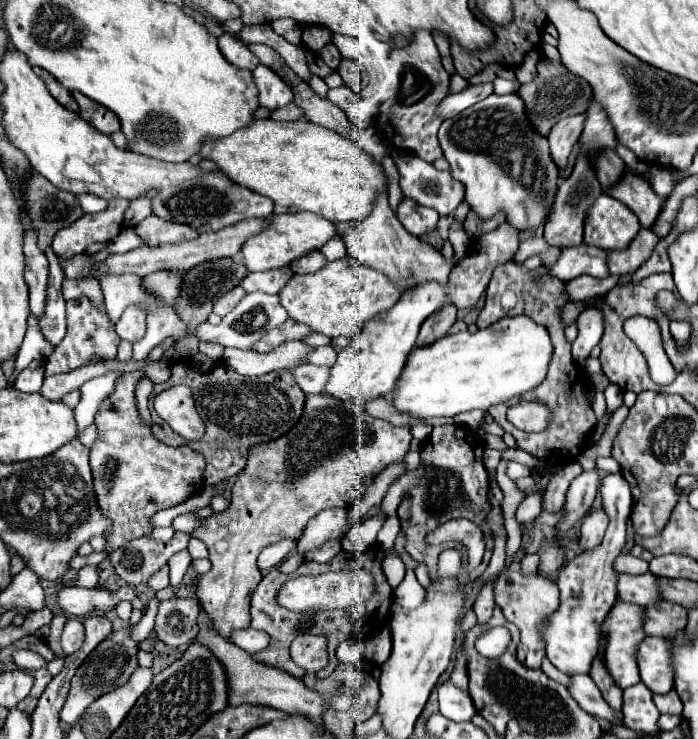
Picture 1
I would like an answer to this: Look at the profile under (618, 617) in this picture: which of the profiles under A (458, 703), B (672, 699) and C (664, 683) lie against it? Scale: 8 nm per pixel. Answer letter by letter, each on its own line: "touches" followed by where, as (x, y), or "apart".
A: apart
B: apart
C: touches (635, 659)

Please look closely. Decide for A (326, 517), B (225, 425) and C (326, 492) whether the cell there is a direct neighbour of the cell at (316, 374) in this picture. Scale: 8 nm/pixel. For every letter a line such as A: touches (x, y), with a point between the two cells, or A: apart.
A: apart
B: touches (297, 383)
C: touches (314, 393)

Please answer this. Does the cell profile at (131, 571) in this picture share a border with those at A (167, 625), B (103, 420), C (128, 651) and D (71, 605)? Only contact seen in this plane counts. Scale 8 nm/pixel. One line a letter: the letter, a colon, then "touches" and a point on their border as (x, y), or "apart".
A: apart
B: touches (130, 540)
C: apart
D: touches (127, 583)

